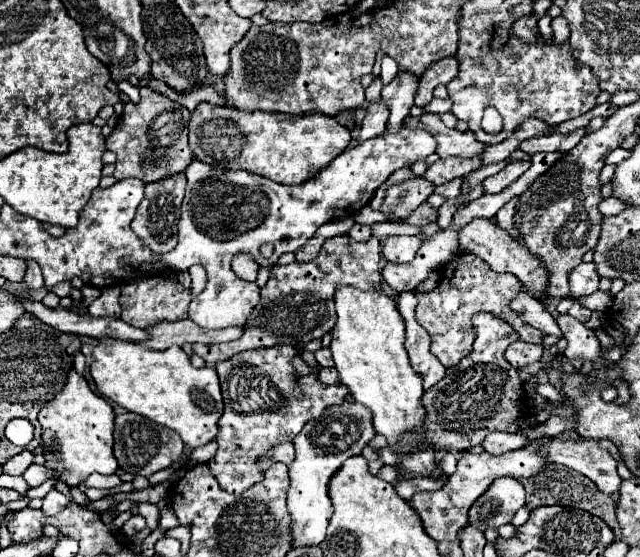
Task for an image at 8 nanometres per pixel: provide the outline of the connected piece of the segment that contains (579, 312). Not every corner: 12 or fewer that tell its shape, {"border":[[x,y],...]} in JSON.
{"border":[[574,299],[568,314],[584,323],[592,311]]}

